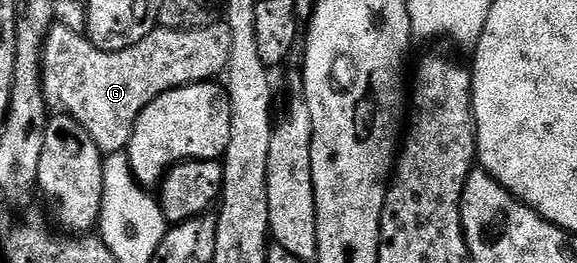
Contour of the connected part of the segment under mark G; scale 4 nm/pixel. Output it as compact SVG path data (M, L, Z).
M223 20L212 21L210 26L203 26L199 30L164 30L162 28L156 28L149 32L149 36L145 36L145 40L141 40L121 52L105 52L104 50L98 50L83 34L69 32L69 28L56 24L48 31L47 43L43 46L43 95L45 96L48 107L50 107L52 111L68 114L73 120L77 120L77 124L81 124L85 128L85 132L89 132L89 136L93 136L97 148L102 150L104 155L118 154L126 151L129 140L131 139L131 133L135 127L137 116L150 102L157 100L157 96L161 96L170 90L176 90L182 86L192 86L198 82L210 82L218 79L220 75L226 71L228 60L229 28L227 27L226 21Z

